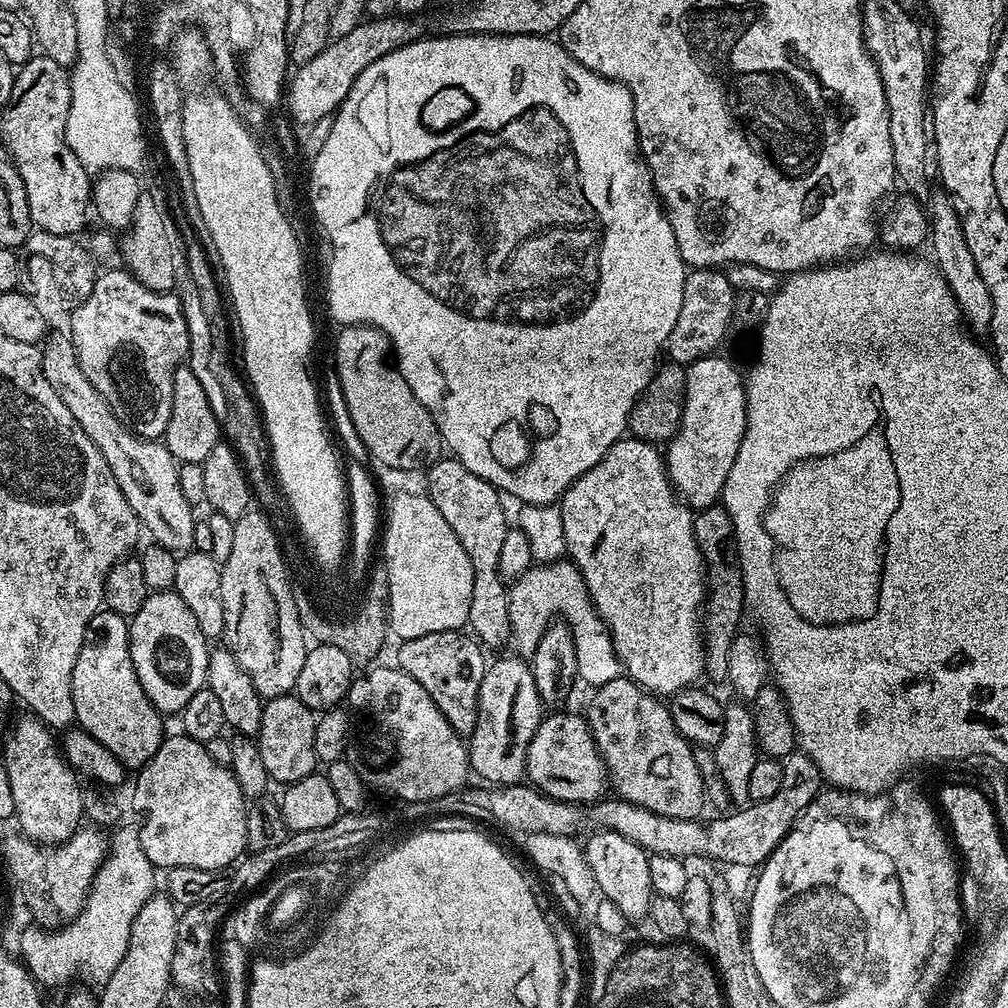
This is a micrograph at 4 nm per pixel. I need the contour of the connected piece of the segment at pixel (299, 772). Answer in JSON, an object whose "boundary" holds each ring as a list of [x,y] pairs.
{"boundary":[[[294,694],[271,697],[264,704],[258,743],[262,754],[262,766],[266,766],[269,777],[280,786],[298,782],[317,771],[318,761],[314,754],[314,730],[317,713],[307,708]]]}

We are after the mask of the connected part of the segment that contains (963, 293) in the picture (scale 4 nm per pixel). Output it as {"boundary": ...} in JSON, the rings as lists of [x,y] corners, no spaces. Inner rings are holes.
{"boundary":[[[943,191],[937,192],[931,195],[930,206],[928,204],[929,241],[933,252],[931,255],[958,301],[967,325],[978,332],[989,331],[993,320],[993,299],[990,298],[989,287],[986,286],[977,263],[974,262],[974,256],[970,253],[969,244],[961,230],[961,222],[952,206],[951,197]]]}

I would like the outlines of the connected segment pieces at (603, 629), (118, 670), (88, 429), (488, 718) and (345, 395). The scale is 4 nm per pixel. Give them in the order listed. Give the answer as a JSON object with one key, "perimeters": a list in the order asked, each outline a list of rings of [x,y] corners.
{"perimeters":[[[[561,558],[552,563],[537,563],[513,579],[508,588],[508,605],[512,640],[514,645],[516,644],[515,651],[521,657],[531,657],[548,625],[561,616],[571,625],[574,646],[577,648],[578,676],[581,681],[584,679],[586,683],[592,684],[591,686],[599,686],[622,675],[622,665],[612,641],[612,634],[608,631],[604,619],[593,608],[584,575],[571,559]]],[[[101,610],[90,618],[86,638],[72,671],[75,723],[89,732],[125,769],[139,770],[164,741],[162,713],[146,698],[128,650],[128,620],[117,612]]],[[[51,336],[45,341],[41,351],[41,360],[43,362],[43,374],[46,376],[46,380],[50,383],[51,389],[54,390],[55,394],[58,395],[58,398],[62,399],[62,404],[66,406],[70,414],[74,415],[74,420],[78,422],[82,430],[85,431],[86,436],[90,438],[92,442],[98,447],[99,452],[105,458],[107,465],[110,466],[111,473],[115,476],[115,481],[118,482],[119,490],[127,500],[127,504],[131,506],[131,510],[135,513],[138,520],[140,520],[141,525],[145,528],[146,532],[150,532],[149,536],[155,543],[162,545],[166,549],[170,549],[172,552],[177,554],[183,554],[187,551],[191,551],[195,544],[193,542],[193,526],[196,521],[196,514],[194,514],[195,509],[192,504],[186,500],[184,492],[179,484],[179,465],[178,462],[170,454],[169,450],[161,441],[154,441],[148,439],[142,439],[139,436],[134,435],[124,424],[121,423],[120,419],[110,410],[110,406],[106,403],[104,396],[100,396],[97,390],[94,389],[94,386],[90,385],[88,377],[82,374],[82,368],[78,362],[76,351],[73,348],[71,339],[67,336]]],[[[512,656],[487,665],[478,690],[476,725],[466,740],[469,769],[492,786],[518,784],[525,779],[524,762],[520,757],[523,757],[542,719],[542,703],[535,689],[531,667],[523,659]]],[[[354,324],[339,329],[336,336],[336,380],[356,436],[368,447],[377,465],[427,470],[441,459],[446,445],[431,414],[414,398],[399,368],[390,359],[388,335],[371,324]]]]}

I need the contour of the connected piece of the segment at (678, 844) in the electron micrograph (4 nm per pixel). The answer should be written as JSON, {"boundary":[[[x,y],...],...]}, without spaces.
{"boundary":[[[796,750],[793,751],[790,760],[791,763],[796,763],[796,773],[787,777],[784,787],[778,790],[778,794],[774,794],[774,798],[757,800],[747,806],[737,807],[732,810],[736,812],[730,813],[729,816],[720,816],[709,824],[700,824],[699,819],[671,820],[640,808],[637,804],[615,802],[616,804],[608,804],[604,808],[604,820],[608,823],[605,825],[611,831],[622,834],[622,838],[630,838],[630,842],[634,842],[653,856],[705,856],[708,860],[721,860],[724,864],[741,864],[744,868],[750,867],[751,864],[763,865],[769,854],[792,831],[799,821],[796,819],[799,816],[801,819],[802,813],[816,799],[822,788],[820,772],[812,765],[809,756]]]}

